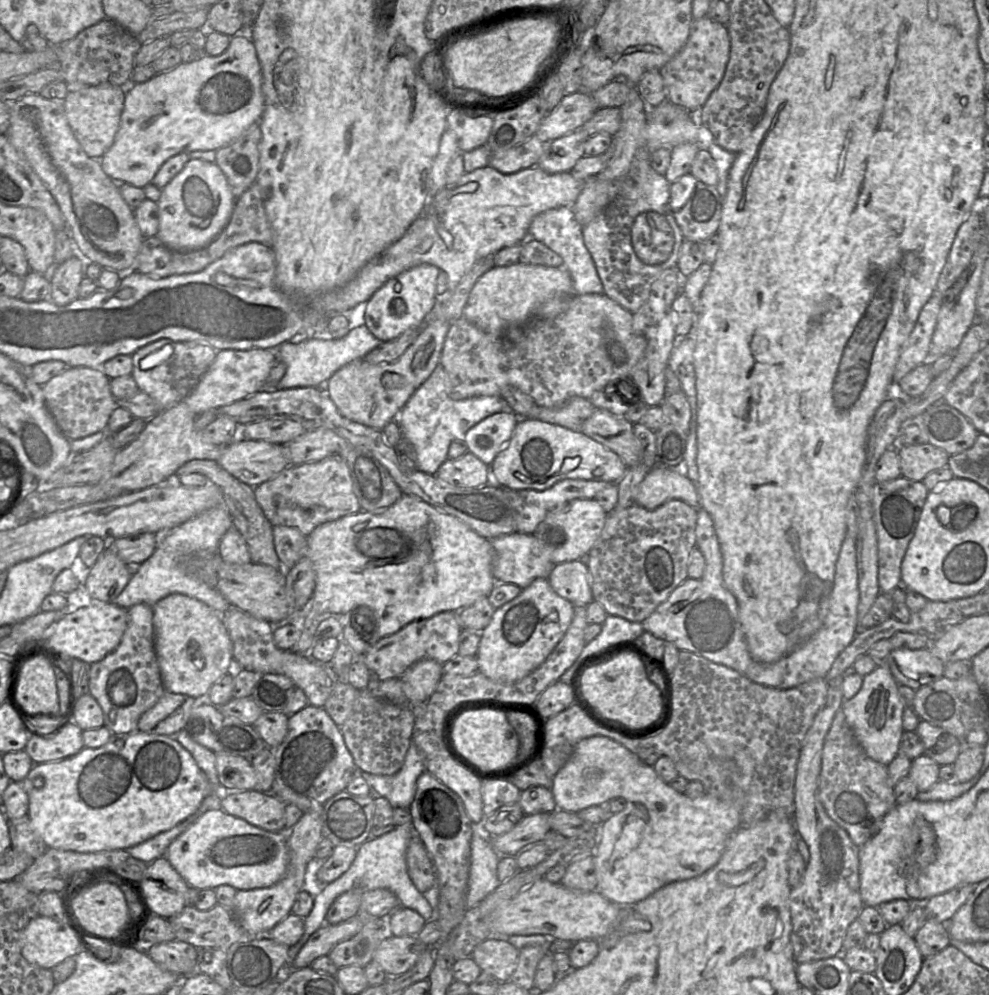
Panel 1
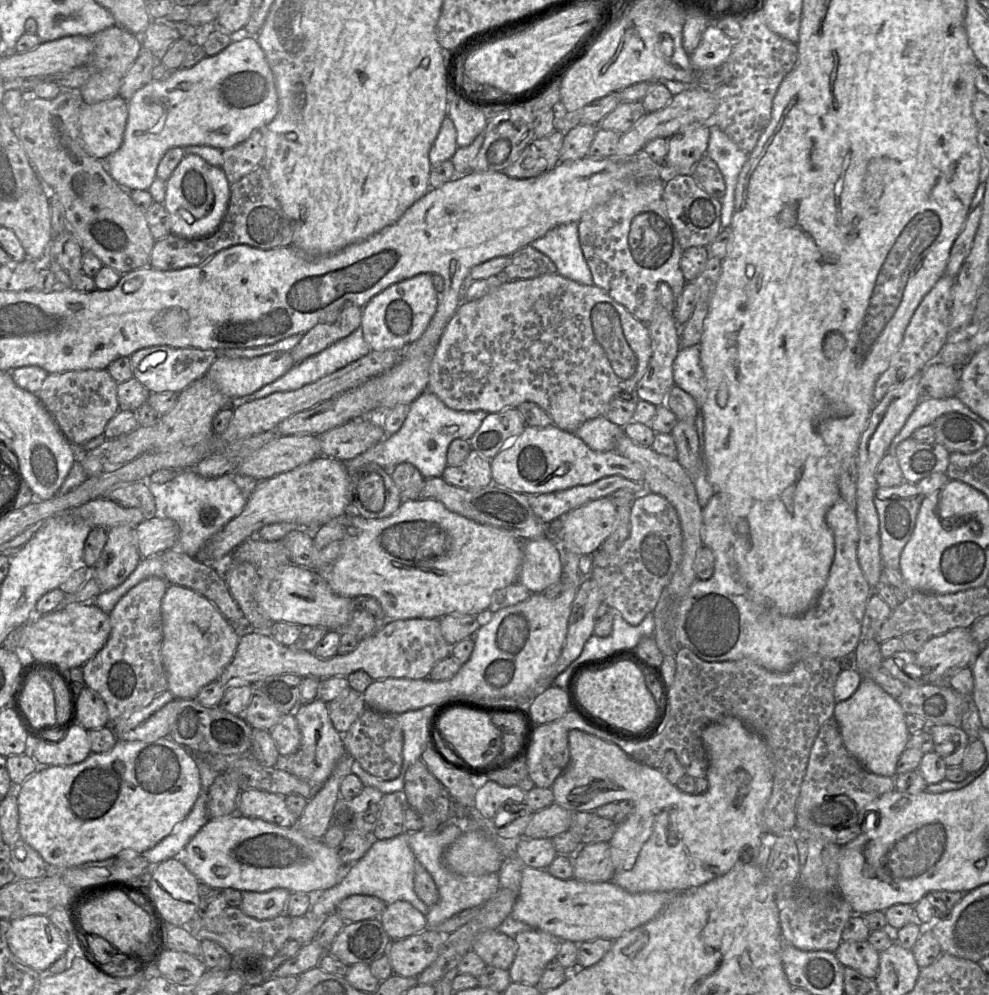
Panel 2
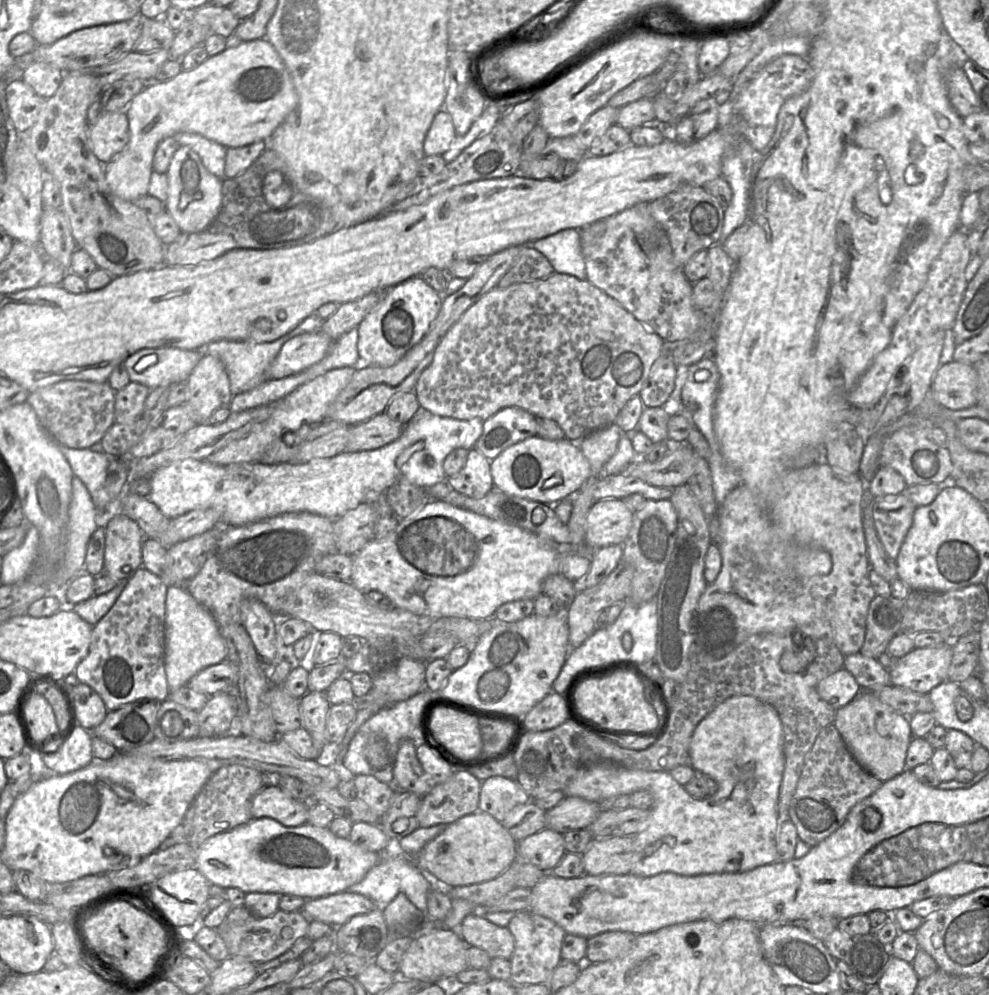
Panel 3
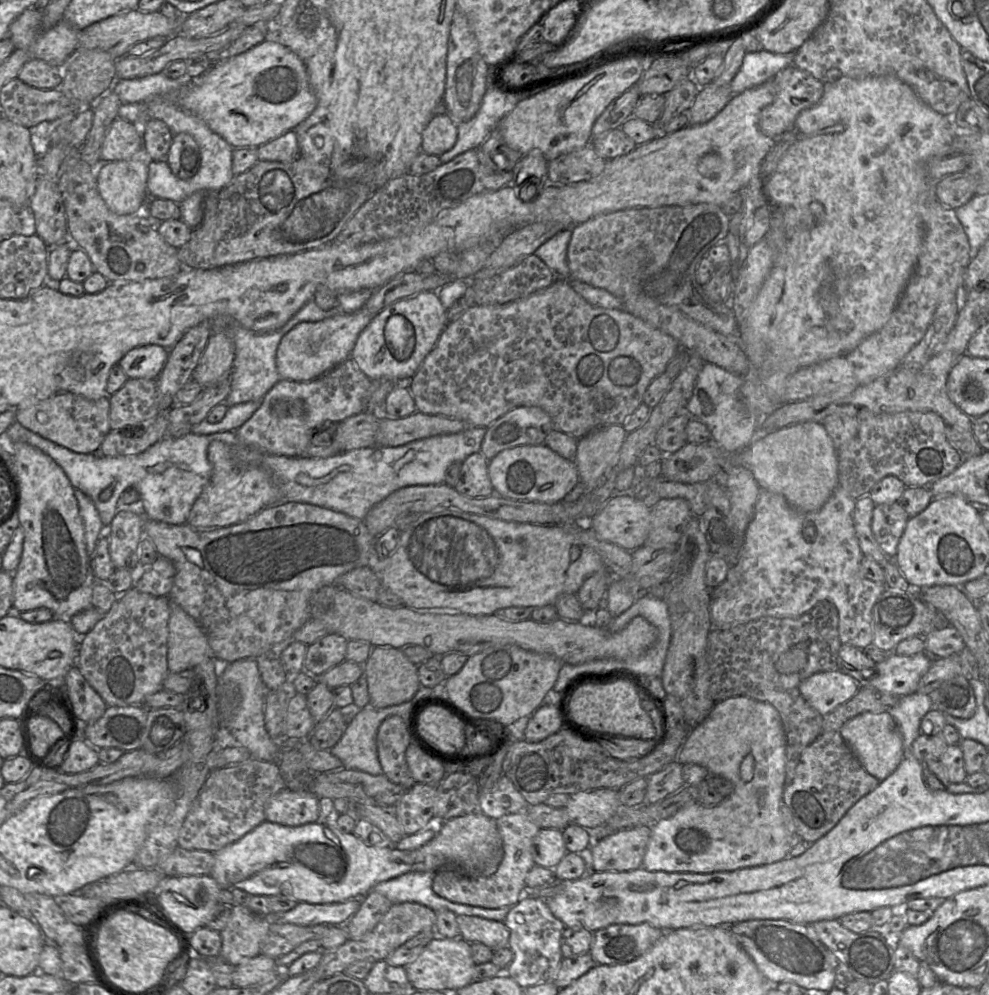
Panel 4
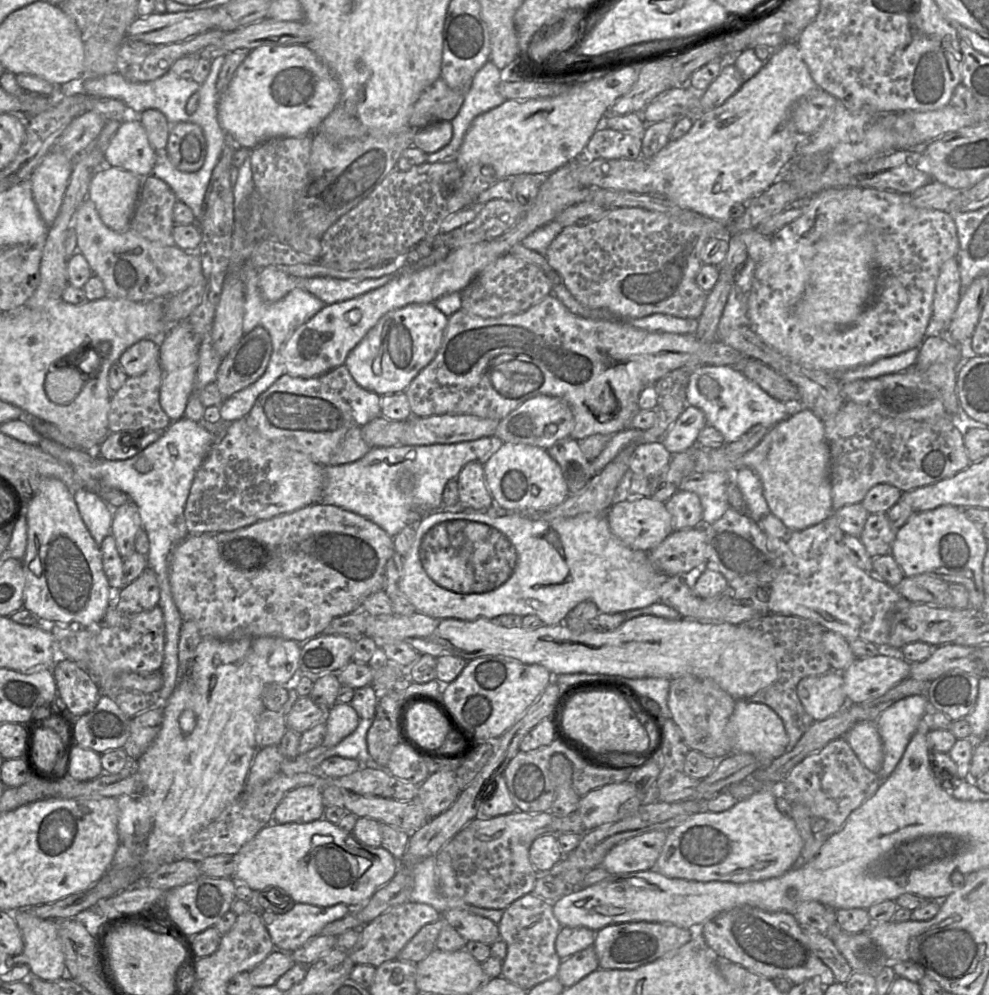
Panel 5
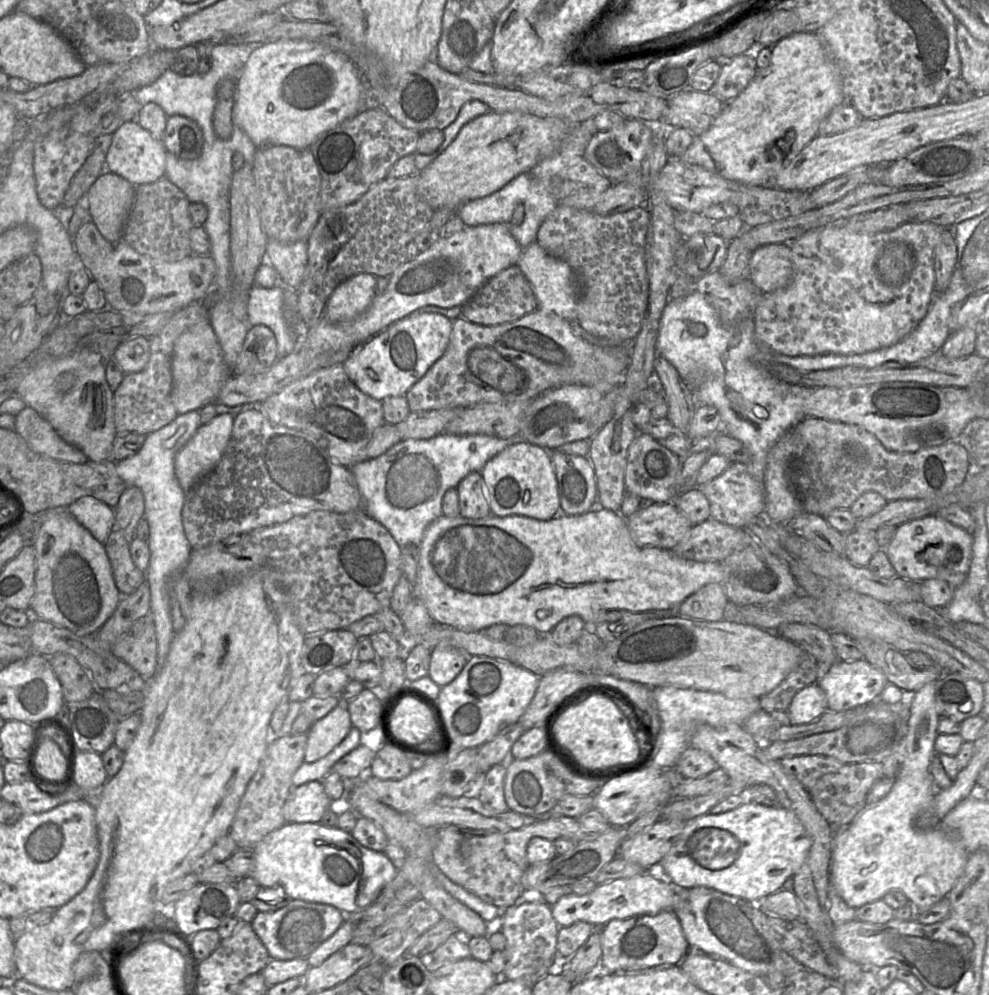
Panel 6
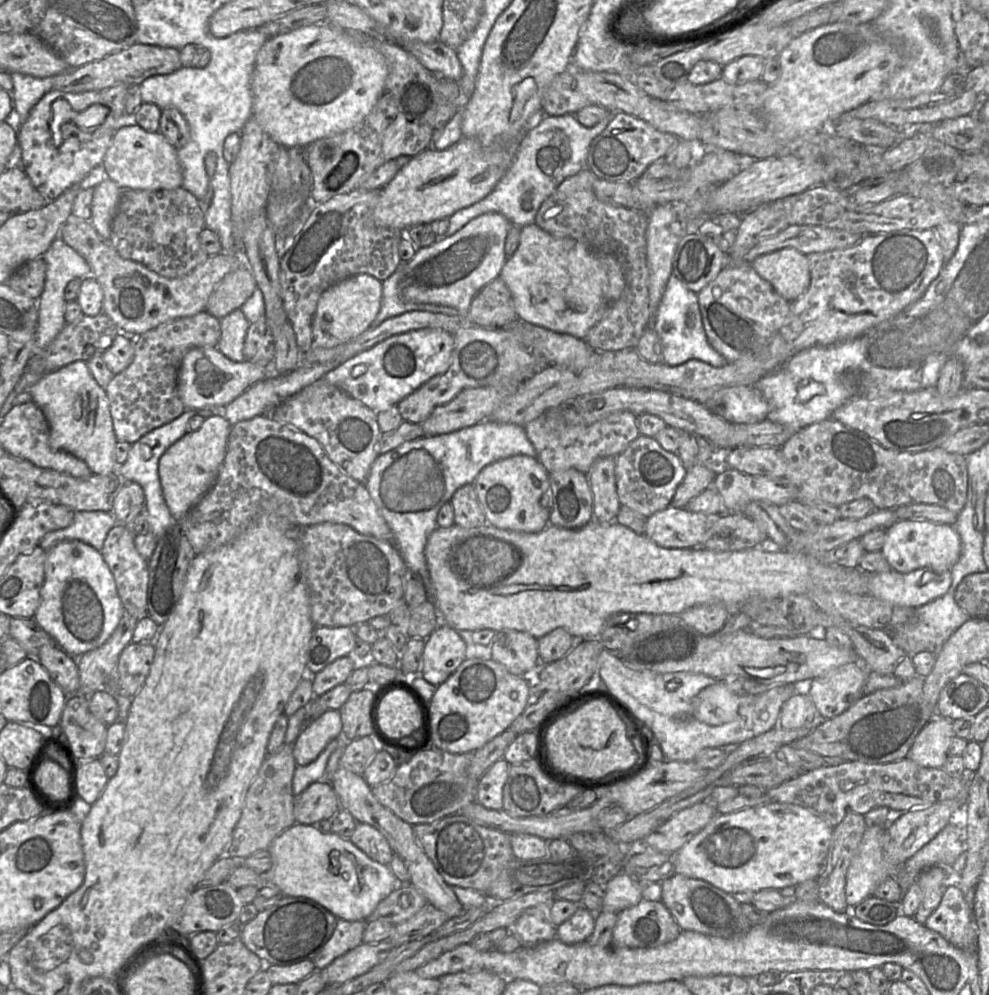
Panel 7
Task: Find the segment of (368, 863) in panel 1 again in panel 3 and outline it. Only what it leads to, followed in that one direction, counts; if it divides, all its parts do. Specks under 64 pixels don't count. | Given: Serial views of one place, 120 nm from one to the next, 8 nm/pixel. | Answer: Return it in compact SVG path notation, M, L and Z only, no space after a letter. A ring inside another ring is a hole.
M391 839L390 844L380 852L380 860L373 866L364 878L349 887L346 891L358 893L370 898L377 906L385 906L390 903L398 894L402 893L423 913L427 912L427 893L433 886L432 880L426 873L422 872L404 854L399 845L399 839Z

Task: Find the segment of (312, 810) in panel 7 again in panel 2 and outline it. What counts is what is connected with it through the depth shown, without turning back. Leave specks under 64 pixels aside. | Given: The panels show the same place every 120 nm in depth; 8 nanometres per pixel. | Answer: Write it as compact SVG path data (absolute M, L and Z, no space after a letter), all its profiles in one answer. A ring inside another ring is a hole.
M258 789L240 792L237 799L237 813L279 827L296 827L298 821L298 817L295 817L286 806L285 797Z

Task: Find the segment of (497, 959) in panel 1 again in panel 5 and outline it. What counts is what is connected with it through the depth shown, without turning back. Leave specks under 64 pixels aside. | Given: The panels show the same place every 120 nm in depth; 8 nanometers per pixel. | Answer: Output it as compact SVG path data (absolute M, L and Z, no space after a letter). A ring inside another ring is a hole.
M447 910L442 914L442 919L451 925L466 942L476 941L491 947L500 938L497 924L488 918L465 910Z

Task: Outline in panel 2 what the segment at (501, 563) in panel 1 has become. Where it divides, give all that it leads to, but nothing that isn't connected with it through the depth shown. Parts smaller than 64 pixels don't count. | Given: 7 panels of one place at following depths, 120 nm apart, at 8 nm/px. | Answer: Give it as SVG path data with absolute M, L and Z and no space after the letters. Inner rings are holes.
M546 537L523 542L524 556L517 582L522 584L531 594L543 593L551 585L561 582L563 575L561 547L555 541Z

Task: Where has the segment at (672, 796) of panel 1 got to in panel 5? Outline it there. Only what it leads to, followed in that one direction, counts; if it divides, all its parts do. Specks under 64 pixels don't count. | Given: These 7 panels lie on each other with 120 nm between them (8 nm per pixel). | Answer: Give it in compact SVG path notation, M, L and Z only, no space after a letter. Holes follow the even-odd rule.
M748 699L736 700L729 720L729 737L732 738L732 754L750 753L756 757L761 767L770 765L788 749L788 735L781 718L766 704ZM777 786L764 788L746 799L738 800L726 811L713 813L703 810L692 815L668 831L655 869L669 878L698 882L721 881L741 884L782 876L794 868L794 863L801 856L803 840L793 819L784 816L777 809L775 801L778 793Z

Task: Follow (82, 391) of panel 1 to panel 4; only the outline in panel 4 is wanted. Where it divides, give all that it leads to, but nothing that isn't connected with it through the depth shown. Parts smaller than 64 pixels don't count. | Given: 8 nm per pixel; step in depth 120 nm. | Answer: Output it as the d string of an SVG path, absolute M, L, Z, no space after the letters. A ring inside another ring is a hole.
M58 392L44 400L27 399L15 409L16 421L24 428L77 453L92 453L109 433L108 395L91 400L71 392Z

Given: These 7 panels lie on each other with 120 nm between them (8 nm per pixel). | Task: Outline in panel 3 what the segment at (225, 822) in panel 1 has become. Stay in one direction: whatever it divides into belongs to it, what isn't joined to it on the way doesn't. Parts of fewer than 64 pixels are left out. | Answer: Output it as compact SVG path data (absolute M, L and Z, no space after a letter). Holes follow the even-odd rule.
M252 818L230 831L216 834L196 848L195 868L211 884L224 889L238 888L246 893L276 893L315 899L346 891L360 882L367 872L380 860L380 853L370 851L351 840L335 836L328 827L310 824L287 827L270 818Z

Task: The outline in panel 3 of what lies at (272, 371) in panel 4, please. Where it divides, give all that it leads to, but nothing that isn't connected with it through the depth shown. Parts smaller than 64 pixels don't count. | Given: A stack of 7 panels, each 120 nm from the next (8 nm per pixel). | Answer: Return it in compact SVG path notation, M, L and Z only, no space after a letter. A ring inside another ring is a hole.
M314 313L305 318L293 330L272 342L257 343L251 341L217 340L209 343L204 351L217 357L224 364L230 380L231 392L234 396L249 391L267 381L269 366L284 343L297 335L320 330L323 322L324 320L317 313Z

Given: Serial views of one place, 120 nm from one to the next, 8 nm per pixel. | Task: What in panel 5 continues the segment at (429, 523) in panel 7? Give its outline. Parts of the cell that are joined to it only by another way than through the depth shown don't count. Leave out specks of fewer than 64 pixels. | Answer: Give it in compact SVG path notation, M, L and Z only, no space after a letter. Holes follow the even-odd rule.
M481 437L452 444L372 448L354 462L324 466L320 502L362 515L394 537L404 527L416 525L426 514L442 510L446 483L457 478L467 463L478 460L484 464L496 446L494 437Z

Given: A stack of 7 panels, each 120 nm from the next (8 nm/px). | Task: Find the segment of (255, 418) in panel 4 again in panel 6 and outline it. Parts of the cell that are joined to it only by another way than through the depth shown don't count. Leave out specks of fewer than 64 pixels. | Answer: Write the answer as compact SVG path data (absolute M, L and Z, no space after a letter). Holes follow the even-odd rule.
M343 364L316 370L292 382L266 398L257 408L271 423L297 429L312 436L336 464L347 468L367 460L367 446L375 430L384 423L382 401L362 392L349 378Z

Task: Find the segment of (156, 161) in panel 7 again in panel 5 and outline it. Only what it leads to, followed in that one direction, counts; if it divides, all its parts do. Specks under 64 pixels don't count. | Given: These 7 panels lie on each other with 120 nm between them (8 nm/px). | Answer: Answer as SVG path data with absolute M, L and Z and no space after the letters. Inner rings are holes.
M138 120L122 121L104 152L106 163L140 178L152 175L156 156L157 152Z

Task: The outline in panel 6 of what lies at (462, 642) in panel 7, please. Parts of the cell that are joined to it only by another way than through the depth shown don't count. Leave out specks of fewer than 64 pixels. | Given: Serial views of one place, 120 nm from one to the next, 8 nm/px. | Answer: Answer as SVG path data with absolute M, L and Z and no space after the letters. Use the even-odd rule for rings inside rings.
M441 641L430 652L427 675L439 686L451 682L462 670L467 655L448 641Z

